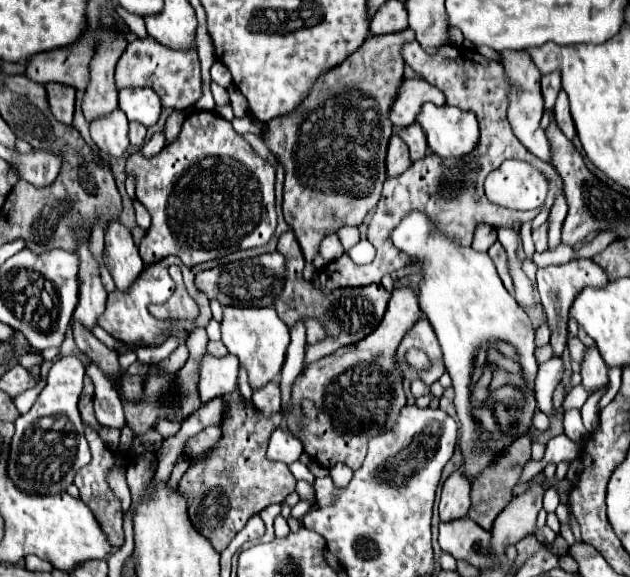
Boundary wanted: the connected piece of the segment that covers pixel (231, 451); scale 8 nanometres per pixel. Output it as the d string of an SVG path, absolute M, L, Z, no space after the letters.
M239 391L225 399L229 405L221 425L223 439L207 459L189 467L179 481L179 491L183 491L185 499L189 493L189 519L193 527L209 539L215 551L223 551L257 511L271 503L283 503L283 499L295 491L295 477L289 467L265 457L267 439L271 431L281 425L281 413L265 419L251 403L239 401Z

